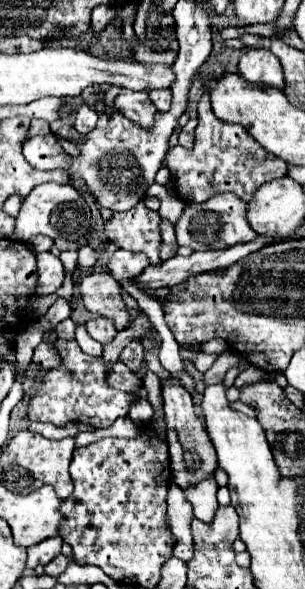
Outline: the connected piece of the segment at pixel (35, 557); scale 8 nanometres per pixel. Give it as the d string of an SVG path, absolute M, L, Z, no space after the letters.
M52 537L48 541L42 541L40 545L32 545L28 549L28 561L26 567L34 569L36 565L46 565L50 563L54 557L60 555L60 547L62 547L62 539L60 537Z

